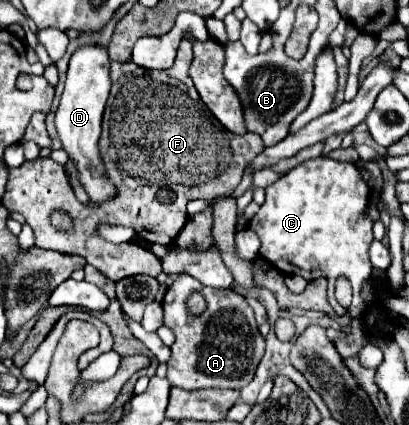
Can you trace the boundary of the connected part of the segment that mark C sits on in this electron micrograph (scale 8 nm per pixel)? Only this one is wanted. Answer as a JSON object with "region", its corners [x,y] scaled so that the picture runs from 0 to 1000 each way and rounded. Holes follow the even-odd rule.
{"region":[[[780,367],[765,376],[751,376],[687,414],[672,433],[663,433],[648,452],[648,475],[633,489],[628,508],[614,518],[614,546],[623,546],[638,565],[633,607],[667,621],[677,635],[702,645],[741,649],[746,659],[770,654],[800,654],[809,678],[809,725],[824,744],[853,739],[858,748],[883,748],[892,739],[892,706],[883,706],[883,678],[892,673],[892,659],[907,654],[907,612],[902,612],[902,579],[912,569],[907,532],[912,522],[888,508],[888,494],[902,475],[902,438],[883,419],[878,400],[858,381],[824,381],[800,367]],[[829,649],[844,649],[863,673],[863,711],[853,725],[839,725],[819,706],[819,659]]]}

